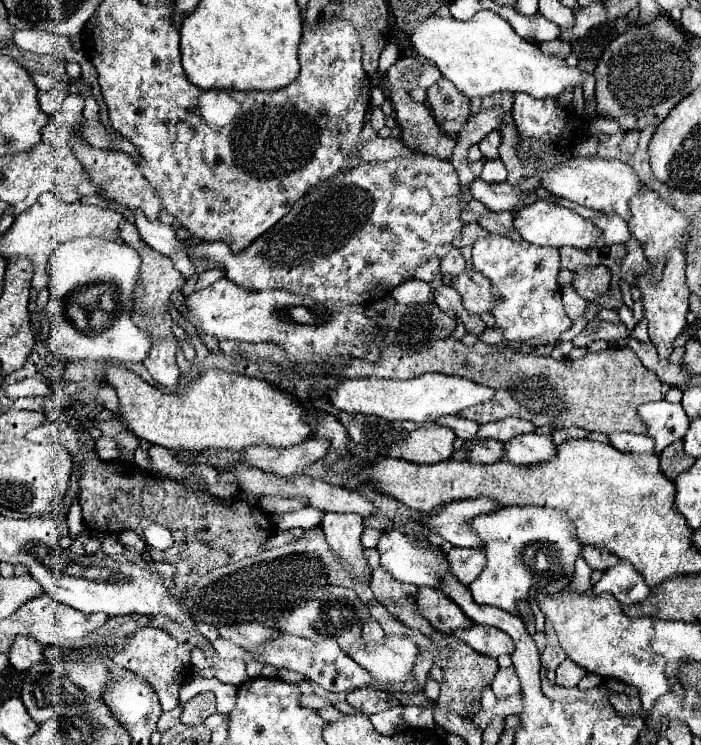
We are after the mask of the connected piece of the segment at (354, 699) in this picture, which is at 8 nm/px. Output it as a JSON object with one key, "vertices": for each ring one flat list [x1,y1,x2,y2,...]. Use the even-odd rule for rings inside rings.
{"vertices":[[374,688,352,690,346,696,346,700,354,710,360,710,360,712,364,712,368,716,390,710,394,706,400,706,400,700,392,692,380,692,380,690,374,690]]}

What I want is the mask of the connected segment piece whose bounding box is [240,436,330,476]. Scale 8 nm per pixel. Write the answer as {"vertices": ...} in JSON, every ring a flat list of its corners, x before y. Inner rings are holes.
{"vertices":[[306,438,302,444,288,450,278,450,270,446,250,446,240,462,256,466,264,472,278,476,292,476,302,472,306,466,318,462,326,456,330,442,326,438]]}

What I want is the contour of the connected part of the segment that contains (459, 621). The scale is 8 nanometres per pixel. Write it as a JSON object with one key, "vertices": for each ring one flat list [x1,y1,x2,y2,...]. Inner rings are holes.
{"vertices":[[420,588,418,610,432,624,432,628,442,634,452,634,454,630,472,626,472,620,466,618,466,614,442,590]]}

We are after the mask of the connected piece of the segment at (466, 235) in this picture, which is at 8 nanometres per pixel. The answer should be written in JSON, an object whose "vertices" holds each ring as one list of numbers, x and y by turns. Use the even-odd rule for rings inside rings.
{"vertices":[[466,224,464,228,462,228,462,232,460,232,460,236,456,238,456,242,452,242,456,248,462,248,462,246,472,246,476,240,480,240,480,238,484,238,484,236,488,236,488,232,480,226,480,224]]}

